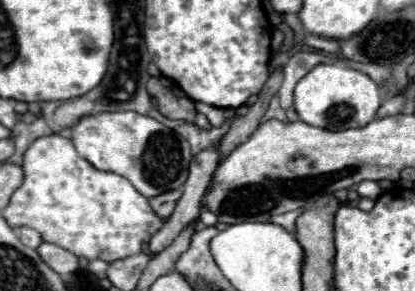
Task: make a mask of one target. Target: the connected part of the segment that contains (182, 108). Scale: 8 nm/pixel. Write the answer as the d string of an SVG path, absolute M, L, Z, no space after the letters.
M151 77L147 81L147 91L151 97L157 99L159 103L159 113L165 115L167 119L177 119L177 121L189 121L193 123L197 117L195 105L187 97L175 97L171 89L167 89L159 77Z

